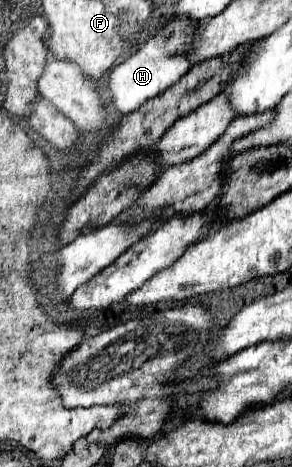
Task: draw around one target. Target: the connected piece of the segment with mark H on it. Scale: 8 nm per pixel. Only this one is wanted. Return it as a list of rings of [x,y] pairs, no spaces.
[[[176,19],[168,25],[168,29],[164,29],[164,33],[158,33],[148,43],[144,43],[136,55],[116,65],[106,77],[106,87],[112,95],[112,109],[118,111],[120,115],[128,115],[136,111],[144,101],[160,95],[170,85],[174,85],[190,69],[190,63],[184,57],[180,57],[180,53],[188,49],[196,27],[198,27],[196,21]]]

